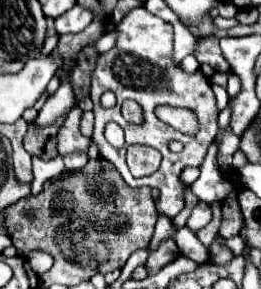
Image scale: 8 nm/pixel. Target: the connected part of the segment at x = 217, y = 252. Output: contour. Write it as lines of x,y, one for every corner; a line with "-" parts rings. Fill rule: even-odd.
213,243
213,247
210,248
210,260
218,265
223,265
231,261
234,257
233,253
225,247
219,247
217,243

